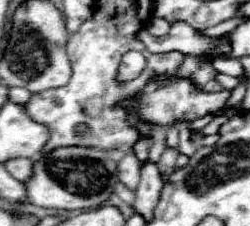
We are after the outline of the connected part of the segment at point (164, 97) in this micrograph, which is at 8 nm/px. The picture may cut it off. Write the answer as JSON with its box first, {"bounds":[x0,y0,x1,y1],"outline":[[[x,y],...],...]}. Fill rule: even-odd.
{"bounds":[126,78,230,124],"outline":[[[158,78],[154,82],[150,82],[144,92],[140,94],[138,102],[126,102],[126,104],[134,104],[134,112],[140,114],[144,120],[148,120],[150,124],[174,124],[182,118],[188,120],[196,120],[208,112],[224,112],[224,104],[228,100],[230,92],[222,90],[222,92],[202,92],[200,88],[196,88],[194,84],[190,84],[188,80],[174,80],[170,82],[168,78]]]}

